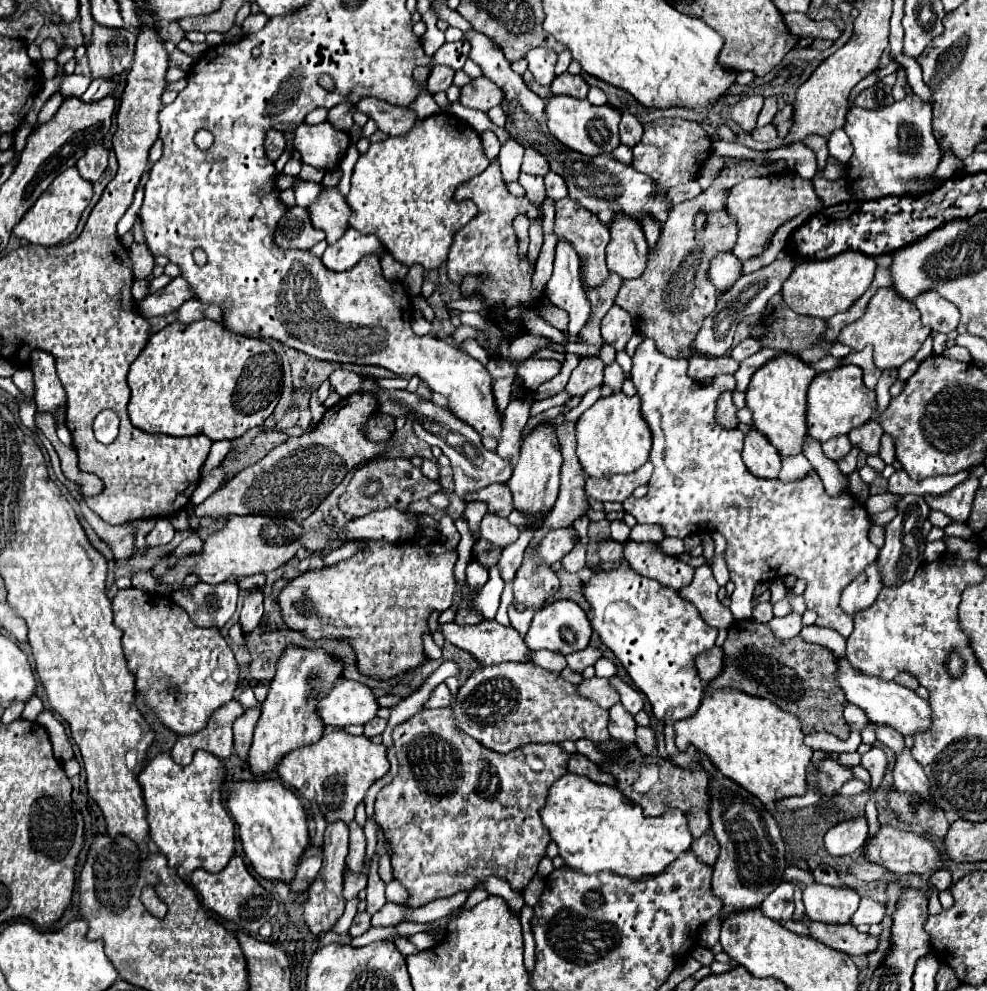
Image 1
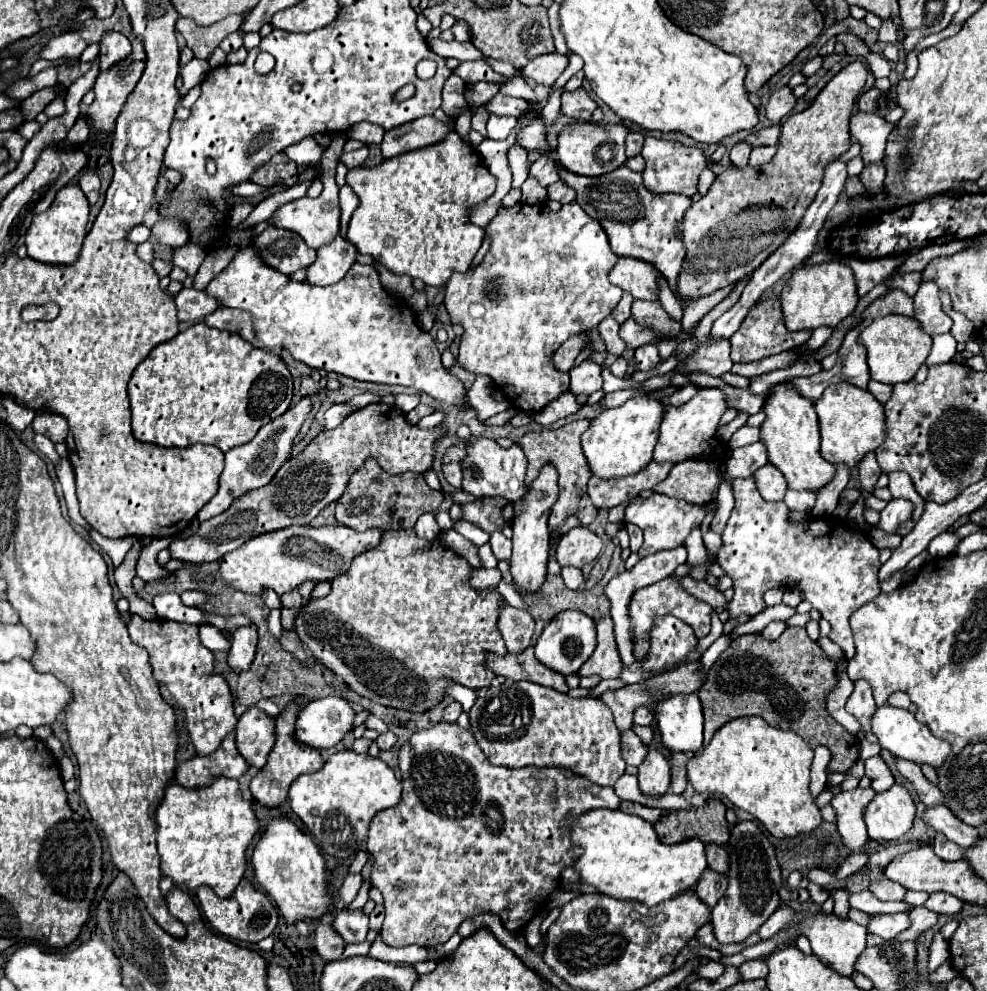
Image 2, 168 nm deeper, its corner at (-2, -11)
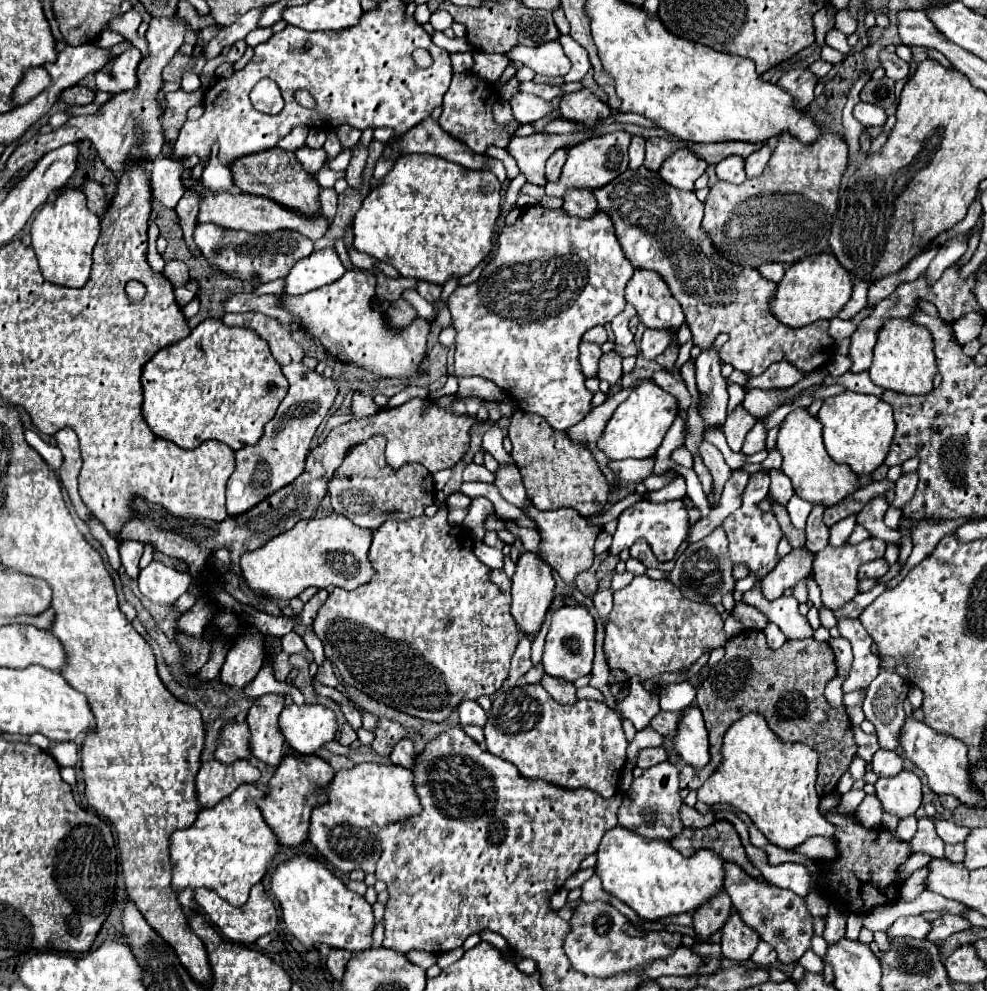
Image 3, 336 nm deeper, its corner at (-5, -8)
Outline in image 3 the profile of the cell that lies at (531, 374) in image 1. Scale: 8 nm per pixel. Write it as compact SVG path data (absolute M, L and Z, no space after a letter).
M525 207L513 225L501 229L499 251L491 263L487 263L481 277L471 285L457 287L447 301L453 327L457 329L455 375L479 375L493 381L507 395L515 395L515 405L521 411L545 417L553 429L563 431L577 425L591 411L593 397L579 371L577 345L587 329L613 321L613 317L625 309L623 289L633 271L615 239L615 229L607 215L595 213L587 219L579 219L567 215L565 209Z

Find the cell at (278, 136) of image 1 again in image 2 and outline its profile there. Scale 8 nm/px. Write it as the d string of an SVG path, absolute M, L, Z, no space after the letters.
M278 152L272 156L256 174L252 174L250 182L260 184L260 186L274 186L274 184L284 184L284 186L294 186L298 180L298 166L292 162L284 152Z

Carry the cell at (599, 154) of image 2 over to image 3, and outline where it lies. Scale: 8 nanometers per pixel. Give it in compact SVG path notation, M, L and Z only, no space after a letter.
M615 131L601 137L591 137L587 141L577 143L575 147L567 149L567 161L563 165L563 173L559 181L547 183L545 193L549 197L563 197L567 187L583 187L583 189L597 189L607 185L611 179L621 175L627 169L627 149L631 145L631 135L627 131Z

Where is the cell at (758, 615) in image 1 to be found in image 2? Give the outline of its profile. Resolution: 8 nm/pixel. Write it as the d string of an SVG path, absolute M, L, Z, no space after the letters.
M770 622L764 630L762 630L762 636L768 638L768 640L776 640L780 638L780 634L786 630L786 624L784 622Z

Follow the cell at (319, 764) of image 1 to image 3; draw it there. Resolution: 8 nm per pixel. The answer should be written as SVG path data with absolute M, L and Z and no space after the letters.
M361 763L351 769L341 769L325 785L327 803L313 807L309 839L333 867L349 873L363 869L375 871L379 851L373 851L379 827L393 819L407 819L419 813L419 797L413 789L413 773L399 765Z

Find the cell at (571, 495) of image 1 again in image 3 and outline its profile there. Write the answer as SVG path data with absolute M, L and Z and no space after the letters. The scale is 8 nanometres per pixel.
M517 411L511 417L511 457L519 465L527 497L535 507L573 507L583 517L601 513L607 505L607 479L599 469L587 443L573 441L567 431L555 431L543 417Z

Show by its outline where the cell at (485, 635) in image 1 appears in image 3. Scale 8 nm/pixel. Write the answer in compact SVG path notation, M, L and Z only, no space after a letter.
M543 675L541 685L557 699L557 703L575 703L575 685L567 683L565 679L553 677L553 675Z

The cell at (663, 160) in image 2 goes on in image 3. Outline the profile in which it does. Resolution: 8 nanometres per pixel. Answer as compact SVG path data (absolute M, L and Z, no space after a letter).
M677 149L663 161L659 175L665 183L669 183L681 191L693 191L695 181L705 171L705 167L707 167L707 163L701 157L697 157L695 153L691 153L689 149L687 151Z

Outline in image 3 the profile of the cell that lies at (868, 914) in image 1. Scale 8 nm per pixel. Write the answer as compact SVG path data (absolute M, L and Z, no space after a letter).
M911 915L911 917L899 917L889 929L887 929L887 937L913 937L913 939L923 939L929 933L929 923L919 917L919 915Z

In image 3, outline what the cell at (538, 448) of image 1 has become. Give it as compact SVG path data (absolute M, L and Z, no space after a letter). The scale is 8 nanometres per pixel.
M523 551L521 557L517 559L517 569L513 575L513 585L511 585L511 613L517 619L517 627L525 635L533 635L539 631L545 613L553 601L553 589L555 589L555 579L553 579L553 569L535 553L535 551Z

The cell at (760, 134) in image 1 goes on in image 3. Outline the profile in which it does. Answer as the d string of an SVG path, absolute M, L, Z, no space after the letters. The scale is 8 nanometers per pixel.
M769 145L757 149L755 153L751 153L747 159L745 159L745 171L747 171L747 177L757 177L763 173L769 157L771 157L773 149Z

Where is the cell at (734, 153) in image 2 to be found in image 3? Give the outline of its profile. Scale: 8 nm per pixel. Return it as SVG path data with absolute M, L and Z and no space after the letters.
M729 155L717 165L717 177L729 183L743 183L747 179L745 159L741 159L739 155Z

